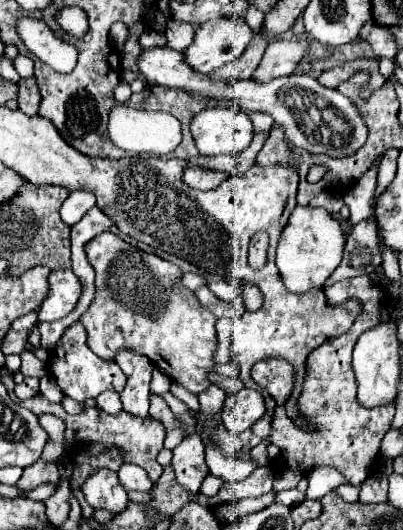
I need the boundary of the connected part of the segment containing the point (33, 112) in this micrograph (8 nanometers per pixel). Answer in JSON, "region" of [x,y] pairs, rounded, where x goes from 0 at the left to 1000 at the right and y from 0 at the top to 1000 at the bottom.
{"region":[[[84,147],[55,151],[45,174],[45,204],[69,219],[94,219],[94,196],[99,196],[99,177],[89,170],[89,151]]]}

